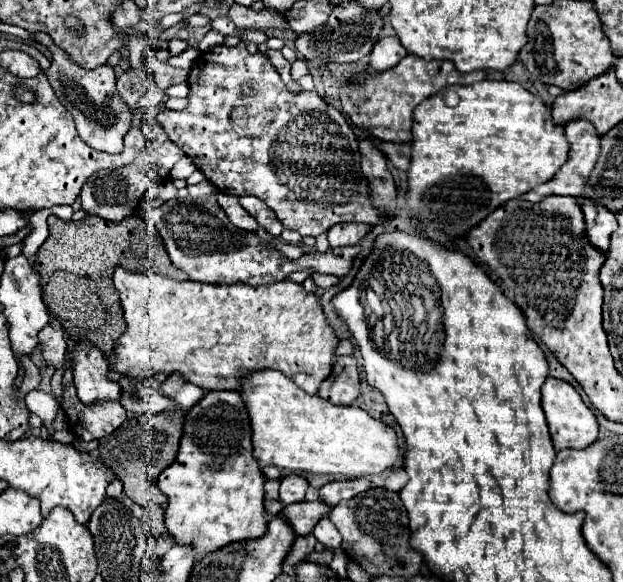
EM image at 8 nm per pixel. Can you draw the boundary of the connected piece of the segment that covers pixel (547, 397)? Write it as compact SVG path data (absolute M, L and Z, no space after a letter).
M548 378L542 386L542 408L546 414L546 422L550 428L550 436L556 450L564 448L584 448L598 438L598 422L592 410L582 402L580 394L574 386L564 380Z

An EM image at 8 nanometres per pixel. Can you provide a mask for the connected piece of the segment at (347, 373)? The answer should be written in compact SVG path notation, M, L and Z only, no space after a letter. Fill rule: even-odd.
M340 356L334 372L322 382L318 396L332 404L350 406L360 394L360 364L352 356Z

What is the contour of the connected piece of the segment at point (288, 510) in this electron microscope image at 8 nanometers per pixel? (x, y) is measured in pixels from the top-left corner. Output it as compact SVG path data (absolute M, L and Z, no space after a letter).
M314 500L314 502L298 502L298 504L290 504L282 510L282 516L292 524L294 532L298 536L306 536L314 530L314 526L330 512L332 508L322 502L322 500Z

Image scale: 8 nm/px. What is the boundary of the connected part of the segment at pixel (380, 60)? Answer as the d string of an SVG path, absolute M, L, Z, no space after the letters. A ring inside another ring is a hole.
M398 36L380 38L374 44L372 54L370 54L370 70L382 72L382 70L394 68L394 64L398 64L406 54L408 54L408 50L400 44Z

